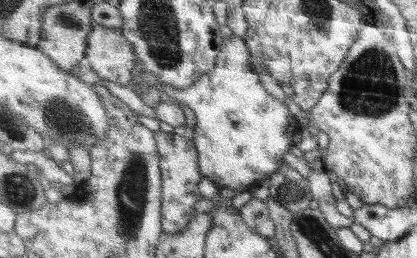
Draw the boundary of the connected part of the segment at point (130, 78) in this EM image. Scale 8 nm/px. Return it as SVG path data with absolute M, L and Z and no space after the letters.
M95 24L86 58L104 81L121 86L135 87L135 81L142 72L142 62L134 44L124 35L122 29Z

